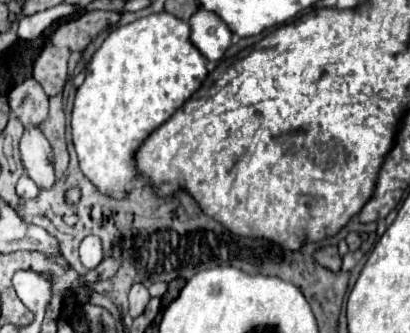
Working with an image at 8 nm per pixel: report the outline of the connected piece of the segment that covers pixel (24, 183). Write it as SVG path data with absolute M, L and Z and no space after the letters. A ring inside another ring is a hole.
M23 175L17 183L17 195L23 199L35 199L39 195L39 187L27 175Z

